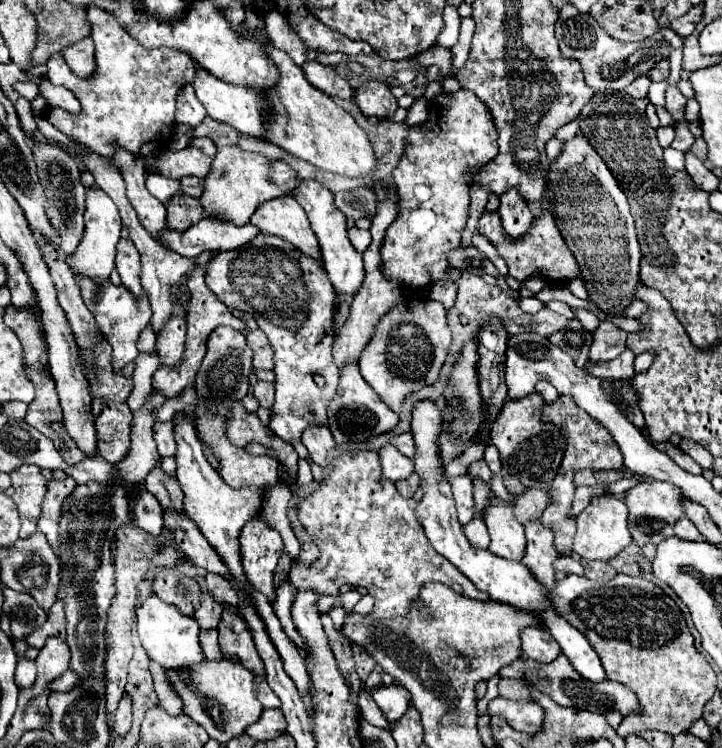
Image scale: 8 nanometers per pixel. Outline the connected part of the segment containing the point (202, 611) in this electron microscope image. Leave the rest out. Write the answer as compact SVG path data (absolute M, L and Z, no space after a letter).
M203 593L201 607L195 611L195 621L201 629L217 629L217 625L221 623L221 613L223 611L219 611L219 603Z

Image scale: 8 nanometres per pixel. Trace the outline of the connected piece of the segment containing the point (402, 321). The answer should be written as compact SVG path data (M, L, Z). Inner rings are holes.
M413 299L395 305L385 319L375 327L375 335L359 359L363 379L381 397L381 401L401 415L401 407L407 395L415 391L415 383L433 385L439 379L441 367L449 355L451 331L445 319L447 311L437 301Z

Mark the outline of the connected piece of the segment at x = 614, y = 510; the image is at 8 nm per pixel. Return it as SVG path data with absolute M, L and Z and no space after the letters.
M615 495L593 497L591 503L577 515L577 535L573 541L573 549L583 559L607 561L615 557L629 543L631 543L631 533L627 529L627 505L623 503L623 499L617 499Z

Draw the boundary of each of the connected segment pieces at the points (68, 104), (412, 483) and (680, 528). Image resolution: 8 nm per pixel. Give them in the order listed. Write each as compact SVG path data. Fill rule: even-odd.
M46 78L38 85L38 92L49 105L58 106L70 113L78 113L81 110L78 99L71 91L52 85Z
M413 473L409 479L403 479L403 481L395 483L401 497L413 497L413 493L417 491L419 485L421 485L421 477L417 473Z
M687 517L679 519L679 523L675 523L675 535L679 539L685 539L685 541L703 541L703 537L697 531L697 527Z

